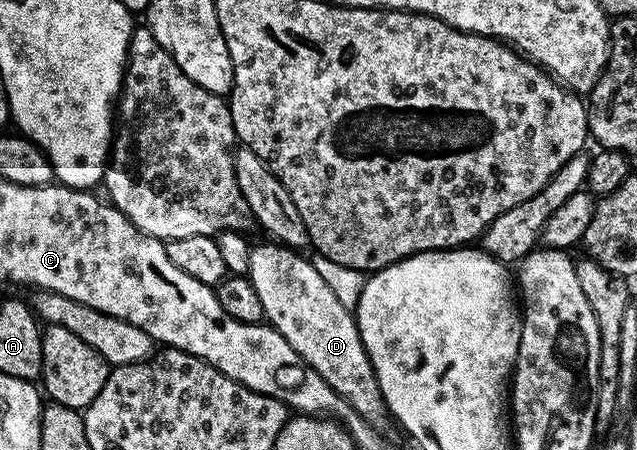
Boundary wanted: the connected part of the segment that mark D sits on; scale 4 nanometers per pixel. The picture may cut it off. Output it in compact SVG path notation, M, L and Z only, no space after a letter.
M273 240L264 241L259 243L258 246L256 243L250 249L249 272L247 275L250 284L259 295L259 301L263 303L264 321L280 332L283 340L287 340L287 344L291 344L291 348L295 348L295 352L299 352L299 356L303 356L305 363L311 368L315 368L315 372L319 372L319 376L323 376L323 380L327 380L327 384L331 384L334 392L356 414L368 418L374 424L381 424L381 421L387 418L383 392L379 388L375 368L371 364L363 340L359 336L354 311L350 307L348 310L341 303L340 296L329 287L328 280L301 255L304 253L288 246L282 246Z

